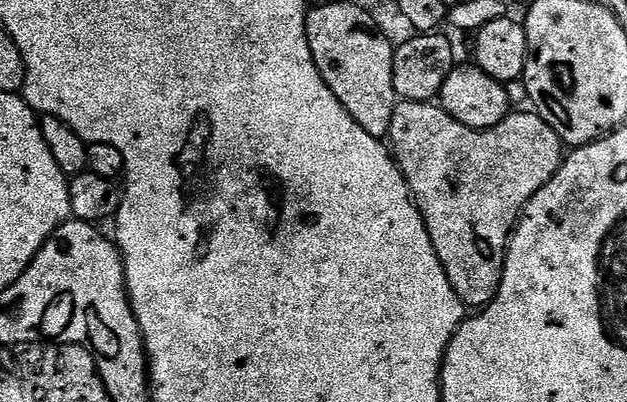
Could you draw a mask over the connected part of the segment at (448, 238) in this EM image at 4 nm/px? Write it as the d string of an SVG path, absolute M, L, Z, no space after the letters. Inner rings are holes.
M405 100L397 103L394 110L394 118L390 122L390 130L386 137L387 143L390 145L390 151L400 168L400 173L404 175L408 183L408 189L412 191L412 198L416 201L416 209L419 210L426 222L426 230L430 234L430 242L434 242L434 250L446 270L446 278L450 278L450 286L454 286L460 301L472 310L483 309L484 305L490 303L496 297L496 292L500 288L502 274L504 273L504 255L508 252L508 241L512 239L516 222L520 219L520 214L523 212L524 207L530 202L530 198L534 198L534 194L538 194L538 190L542 190L542 186L546 186L546 182L550 182L550 178L554 178L554 174L560 169L562 145L558 134L541 116L537 116L535 111L522 111L526 110L513 111L498 126L487 128L480 132L477 128L462 126L462 122L450 118L450 114L446 114L439 103Z

